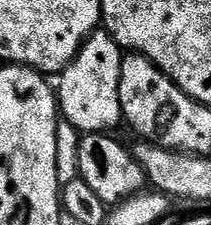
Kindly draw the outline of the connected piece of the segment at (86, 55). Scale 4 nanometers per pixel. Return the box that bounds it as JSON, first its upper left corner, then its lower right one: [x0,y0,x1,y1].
[55,27,123,133]

